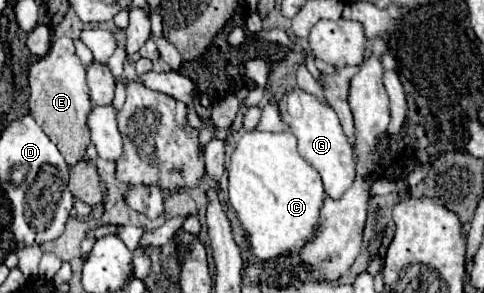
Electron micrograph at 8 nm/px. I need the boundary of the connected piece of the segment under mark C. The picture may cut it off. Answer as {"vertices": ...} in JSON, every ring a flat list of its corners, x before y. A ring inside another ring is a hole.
{"vertices":[[246,132,230,158,228,178,230,206,248,236,256,260,276,262,282,256,296,256,306,242,316,238,326,194,318,172,298,154,292,132]]}

